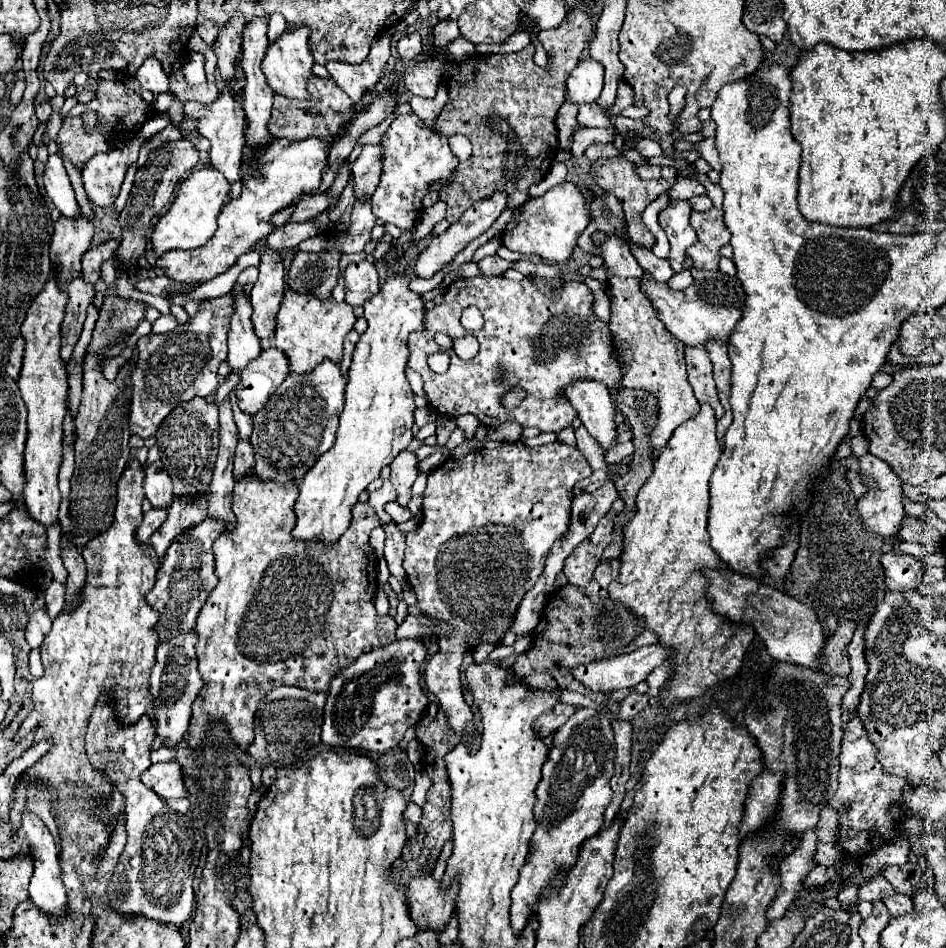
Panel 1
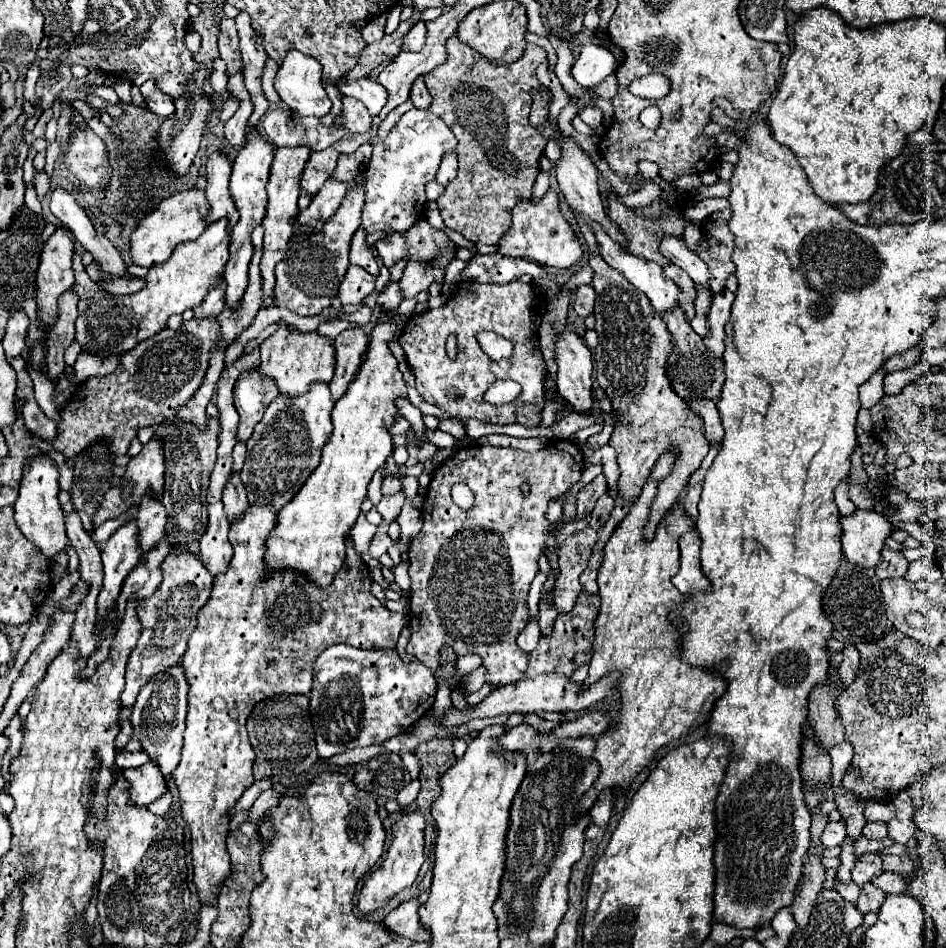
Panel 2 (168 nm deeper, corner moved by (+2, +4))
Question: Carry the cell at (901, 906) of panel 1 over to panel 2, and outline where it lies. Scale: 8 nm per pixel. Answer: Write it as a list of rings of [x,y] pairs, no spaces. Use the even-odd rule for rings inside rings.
[[[883,872],[881,876],[877,876],[877,880],[873,880],[873,884],[885,894],[905,894],[907,890],[905,880],[901,876],[895,876],[893,872]]]

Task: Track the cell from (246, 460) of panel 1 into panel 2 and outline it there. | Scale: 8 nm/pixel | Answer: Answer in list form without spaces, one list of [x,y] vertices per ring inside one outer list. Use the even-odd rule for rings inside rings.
[[[235,472],[225,490],[223,490],[223,504],[225,504],[225,512],[227,512],[227,518],[229,520],[235,520],[235,516],[243,514],[245,508],[247,508],[247,490],[243,488],[243,482],[239,478],[239,472]]]

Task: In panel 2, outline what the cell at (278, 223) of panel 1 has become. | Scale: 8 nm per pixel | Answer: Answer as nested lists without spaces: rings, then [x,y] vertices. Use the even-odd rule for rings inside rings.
[[[279,148],[279,152],[275,152],[275,164],[271,166],[271,178],[267,182],[267,206],[265,206],[265,218],[261,222],[261,226],[265,228],[265,236],[263,236],[263,258],[261,258],[261,280],[263,280],[263,308],[273,308],[275,306],[275,298],[273,298],[273,290],[275,290],[275,266],[277,262],[283,260],[283,256],[289,250],[289,242],[293,236],[293,216],[295,212],[299,212],[297,206],[297,198],[301,192],[301,174],[303,168],[309,160],[311,150],[309,148]]]

